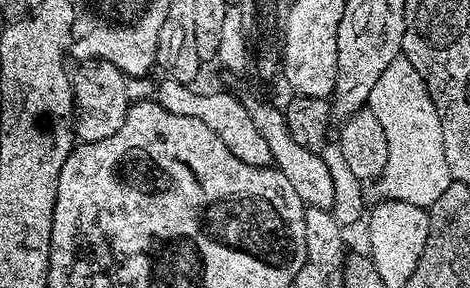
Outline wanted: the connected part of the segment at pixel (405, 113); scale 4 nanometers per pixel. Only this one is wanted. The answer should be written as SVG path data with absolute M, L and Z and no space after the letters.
M400 55L381 71L381 79L369 95L366 108L377 115L389 143L389 159L383 168L381 184L388 198L393 201L413 203L427 209L441 195L453 180L449 163L445 163L445 147L441 135L441 119L437 107L427 90L425 79Z

